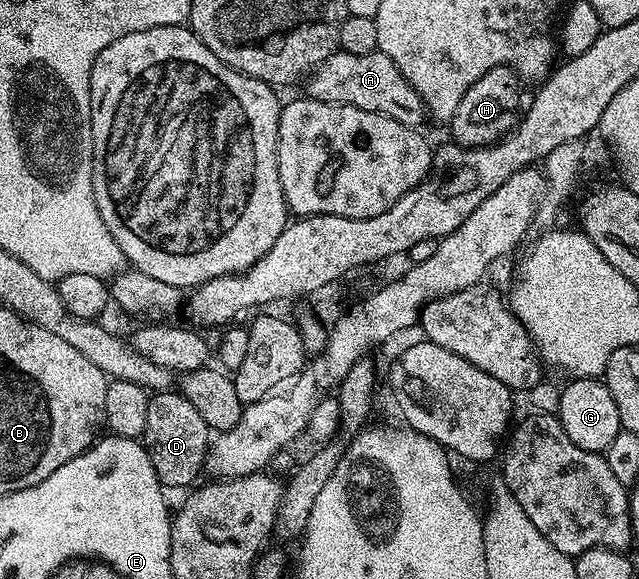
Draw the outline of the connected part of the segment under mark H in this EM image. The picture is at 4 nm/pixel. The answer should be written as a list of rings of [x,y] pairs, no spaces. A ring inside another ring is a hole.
[[[496,67],[483,73],[483,77],[471,84],[467,93],[463,93],[459,109],[455,109],[451,120],[452,142],[459,143],[462,147],[486,147],[488,143],[495,143],[514,130],[519,122],[519,108],[522,106],[517,83],[519,84],[519,76],[511,67]]]

